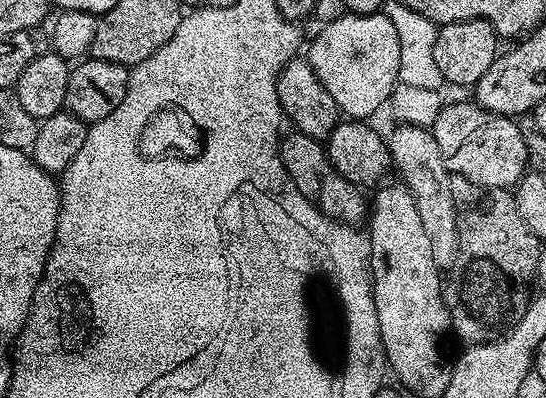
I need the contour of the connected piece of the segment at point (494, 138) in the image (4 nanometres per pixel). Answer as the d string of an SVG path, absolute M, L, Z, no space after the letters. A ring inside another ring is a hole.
M474 100L461 102L456 117L454 107L444 104L430 131L437 139L437 151L441 151L441 163L445 163L447 172L463 176L469 183L510 190L528 172L529 158L518 120L482 109Z

